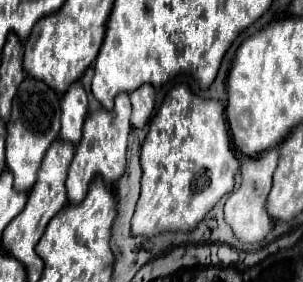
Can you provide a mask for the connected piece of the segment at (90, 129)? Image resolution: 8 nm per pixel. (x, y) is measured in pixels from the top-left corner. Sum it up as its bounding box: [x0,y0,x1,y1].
[67,93,131,203]

